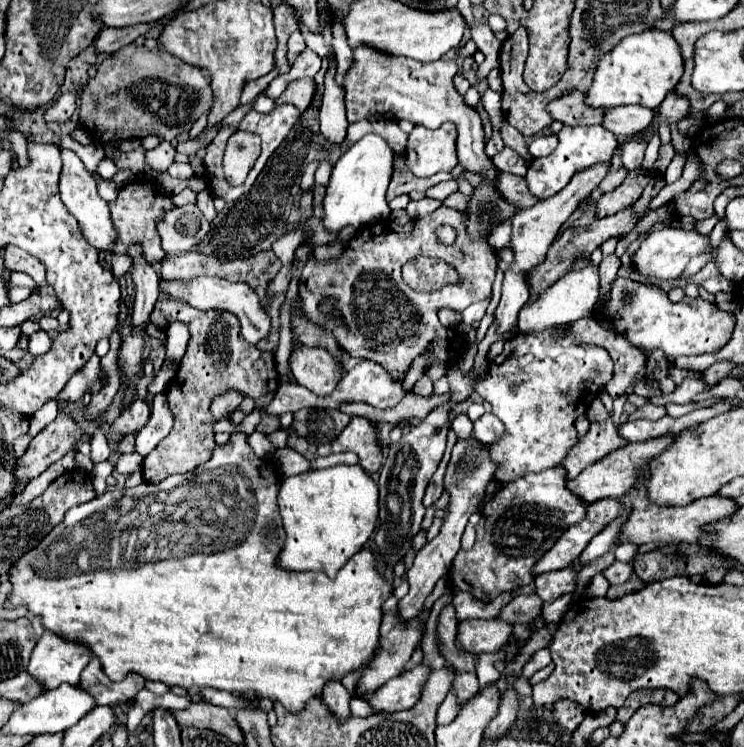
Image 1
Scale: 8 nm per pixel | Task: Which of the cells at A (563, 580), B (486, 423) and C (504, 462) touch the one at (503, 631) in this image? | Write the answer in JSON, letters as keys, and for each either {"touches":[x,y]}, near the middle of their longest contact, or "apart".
{"A":"apart","B":"apart","C":"apart"}

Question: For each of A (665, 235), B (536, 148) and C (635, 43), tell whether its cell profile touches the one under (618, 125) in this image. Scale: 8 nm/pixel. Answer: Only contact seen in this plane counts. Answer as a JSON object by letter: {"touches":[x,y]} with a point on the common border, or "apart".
{"A":"apart","B":"apart","C":{"touches":[629,104]}}

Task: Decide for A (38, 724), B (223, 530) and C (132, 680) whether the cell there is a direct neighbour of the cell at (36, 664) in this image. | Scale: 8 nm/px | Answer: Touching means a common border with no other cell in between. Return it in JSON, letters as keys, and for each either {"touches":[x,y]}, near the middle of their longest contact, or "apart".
{"A":{"touches":[60,685]},"B":{"touches":[70,641]},"C":{"touches":[82,671]}}

